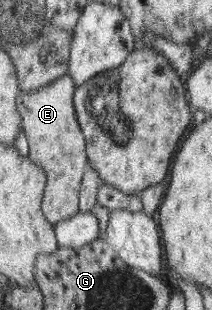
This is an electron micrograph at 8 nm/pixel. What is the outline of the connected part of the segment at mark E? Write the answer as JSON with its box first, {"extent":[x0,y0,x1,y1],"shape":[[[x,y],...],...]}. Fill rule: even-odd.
{"extent":[17,74,90,224],"shape":[[[68,74],[54,80],[52,84],[37,89],[34,93],[22,92],[17,97],[18,109],[24,118],[22,129],[31,146],[31,154],[38,160],[38,165],[50,172],[50,185],[45,199],[46,217],[55,224],[74,217],[80,211],[81,181],[90,171],[89,146],[78,121],[73,95],[78,84]]]}

